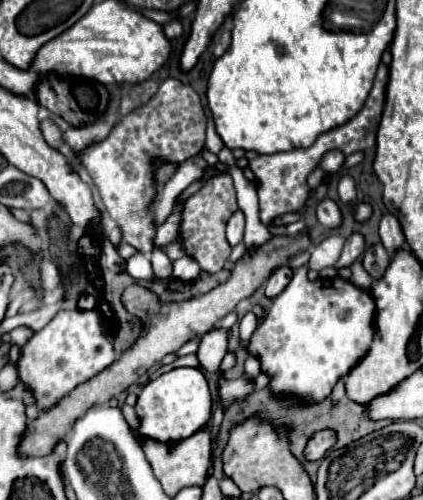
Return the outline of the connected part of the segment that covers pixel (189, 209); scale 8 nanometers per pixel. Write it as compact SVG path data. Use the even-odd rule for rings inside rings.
M221 171L221 175L209 177L205 185L185 201L183 213L181 213L181 225L179 225L181 245L183 249L187 249L187 255L195 257L195 261L203 271L217 273L223 269L223 263L229 259L231 245L225 239L225 225L235 211L237 211L235 187L227 171Z

